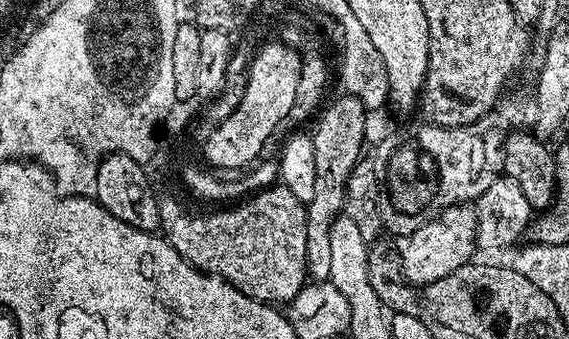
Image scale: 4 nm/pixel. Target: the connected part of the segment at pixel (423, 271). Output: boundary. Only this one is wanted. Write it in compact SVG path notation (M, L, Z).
M460 205L445 209L436 219L421 225L421 229L406 236L404 243L407 244L402 244L401 254L403 275L407 278L408 284L441 281L441 277L449 277L453 269L461 269L461 265L472 262L474 255L471 254L476 254L477 251L475 234L478 224L476 208L471 205Z

